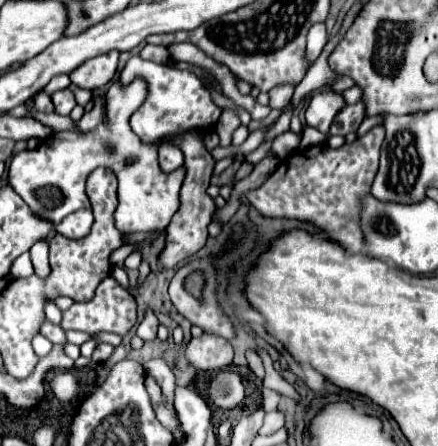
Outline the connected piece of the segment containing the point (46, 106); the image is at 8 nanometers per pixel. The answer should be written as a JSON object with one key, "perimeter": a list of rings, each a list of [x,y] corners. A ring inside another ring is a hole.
{"perimeter":[[[44,91],[36,93],[36,97],[32,99],[32,111],[40,111],[40,113],[52,113],[54,111],[54,105]]]}

